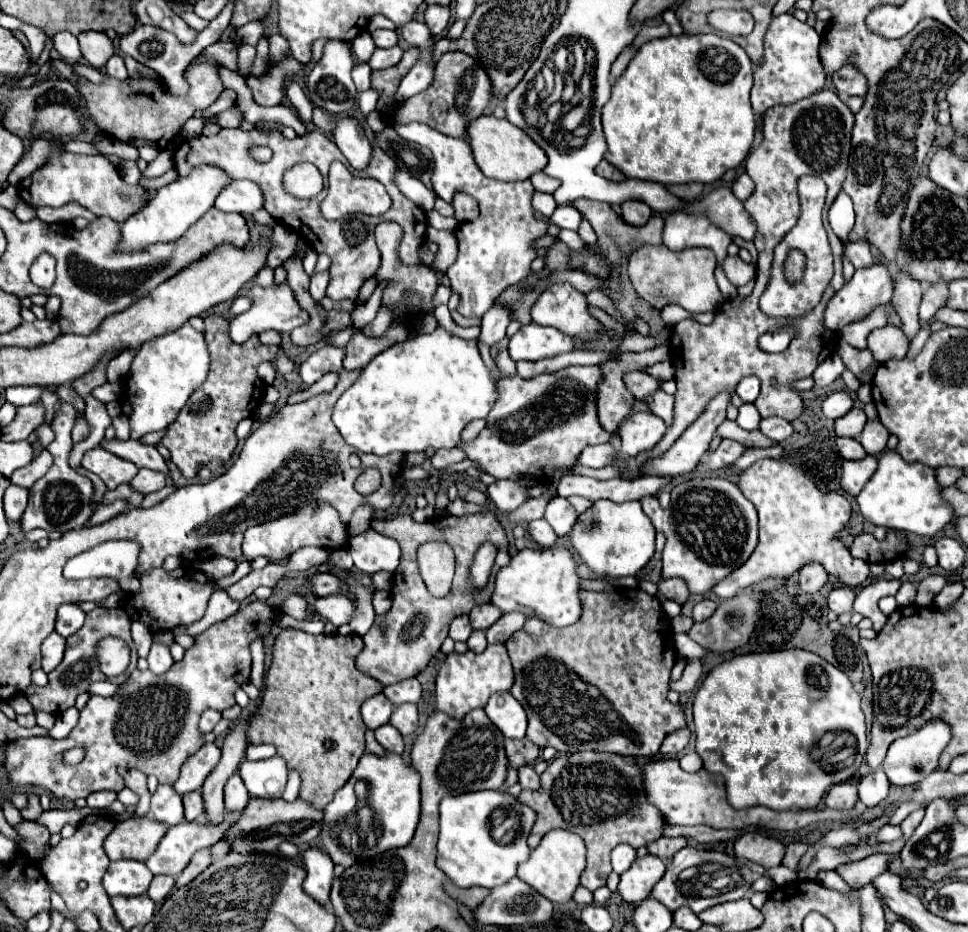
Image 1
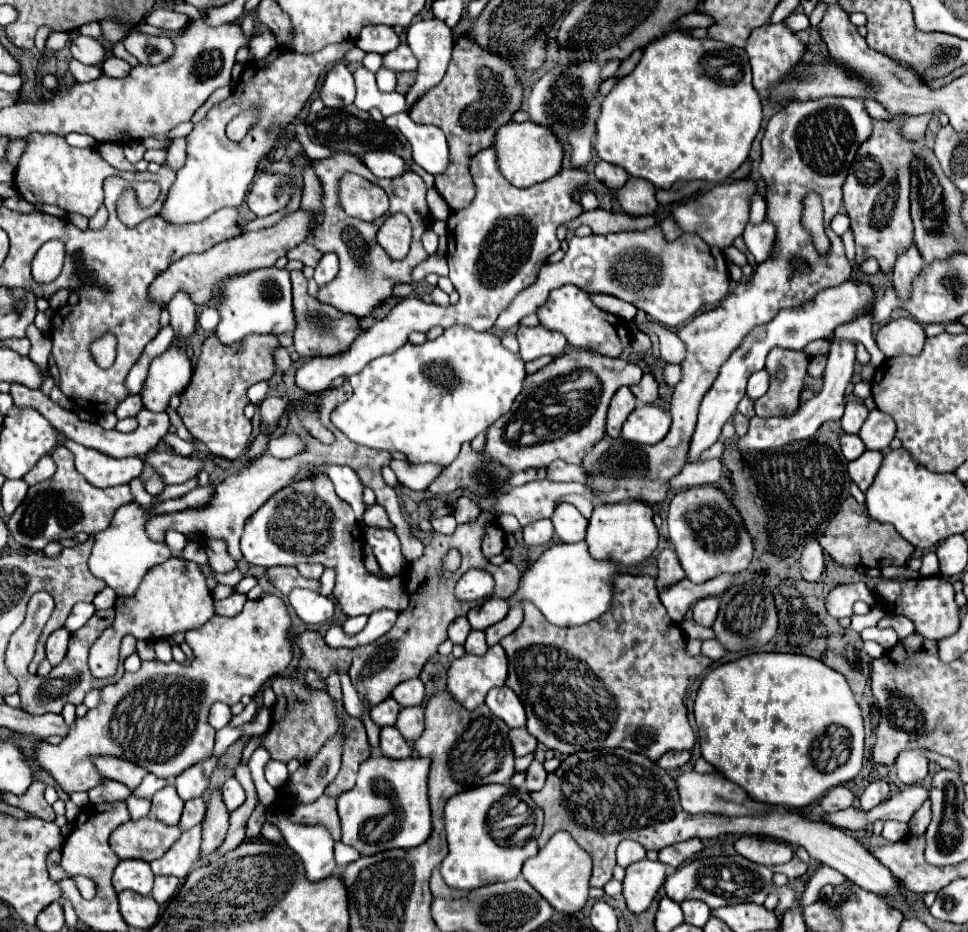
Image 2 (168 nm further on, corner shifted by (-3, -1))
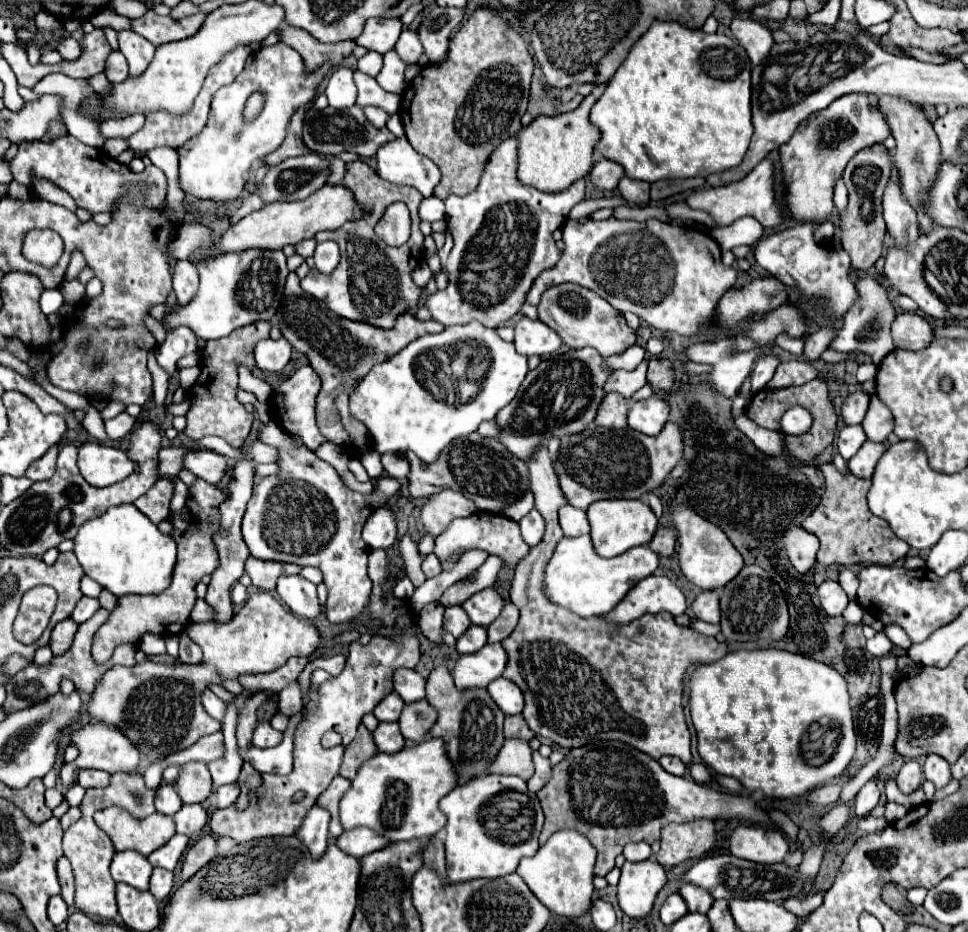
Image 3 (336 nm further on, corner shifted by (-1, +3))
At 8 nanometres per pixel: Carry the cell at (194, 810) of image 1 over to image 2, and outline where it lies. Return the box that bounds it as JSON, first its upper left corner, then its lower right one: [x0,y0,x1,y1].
[179,798,207,830]

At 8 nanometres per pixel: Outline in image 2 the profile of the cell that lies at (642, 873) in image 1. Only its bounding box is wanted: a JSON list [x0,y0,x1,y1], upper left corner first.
[623,860,665,914]

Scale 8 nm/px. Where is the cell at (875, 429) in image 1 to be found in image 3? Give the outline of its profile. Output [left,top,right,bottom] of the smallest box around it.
[861,394,893,442]

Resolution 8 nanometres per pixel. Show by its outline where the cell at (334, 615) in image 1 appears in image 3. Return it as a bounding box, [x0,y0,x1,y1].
[277,576,321,620]

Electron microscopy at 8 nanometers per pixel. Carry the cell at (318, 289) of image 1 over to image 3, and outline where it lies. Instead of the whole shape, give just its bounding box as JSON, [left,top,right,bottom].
[315,242,339,274]

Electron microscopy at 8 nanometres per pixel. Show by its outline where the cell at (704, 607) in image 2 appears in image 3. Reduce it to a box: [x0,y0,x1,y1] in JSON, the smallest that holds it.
[693,590,719,624]

